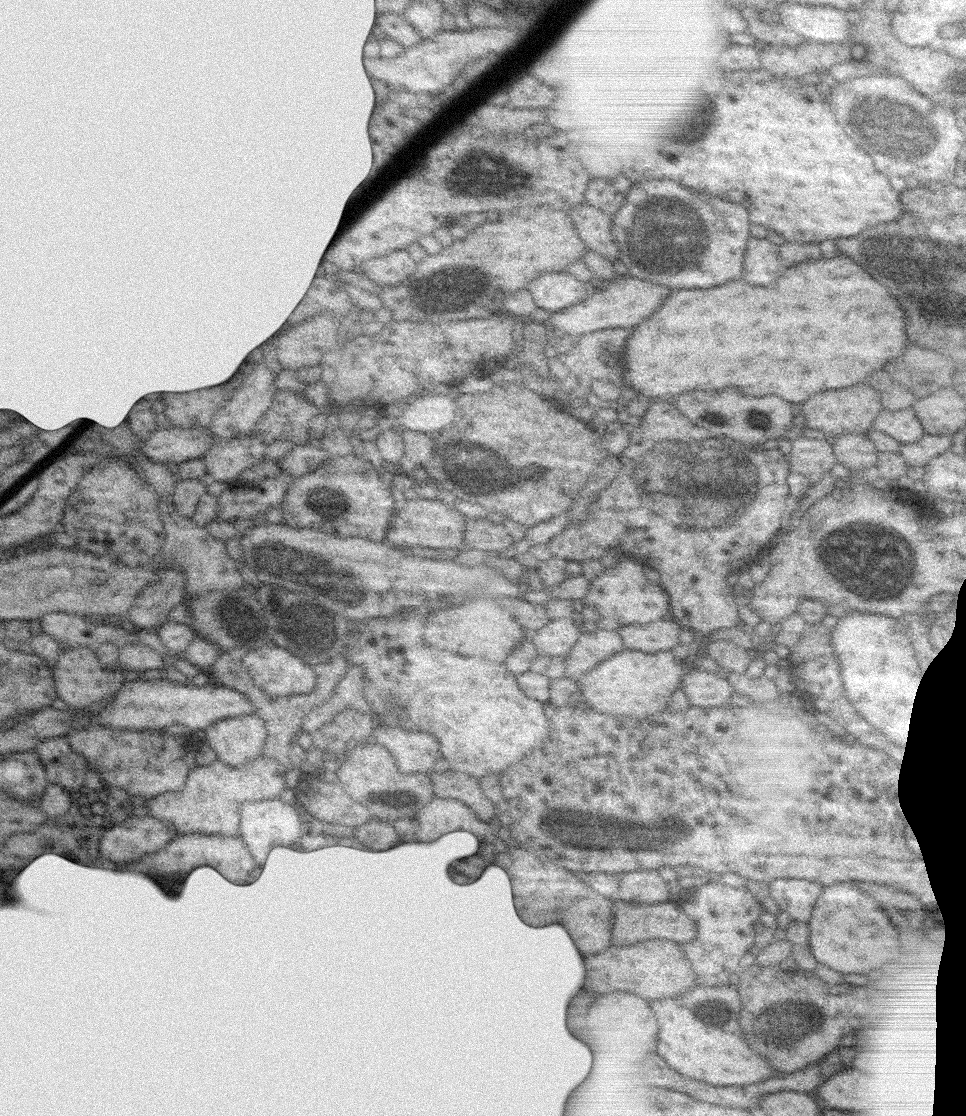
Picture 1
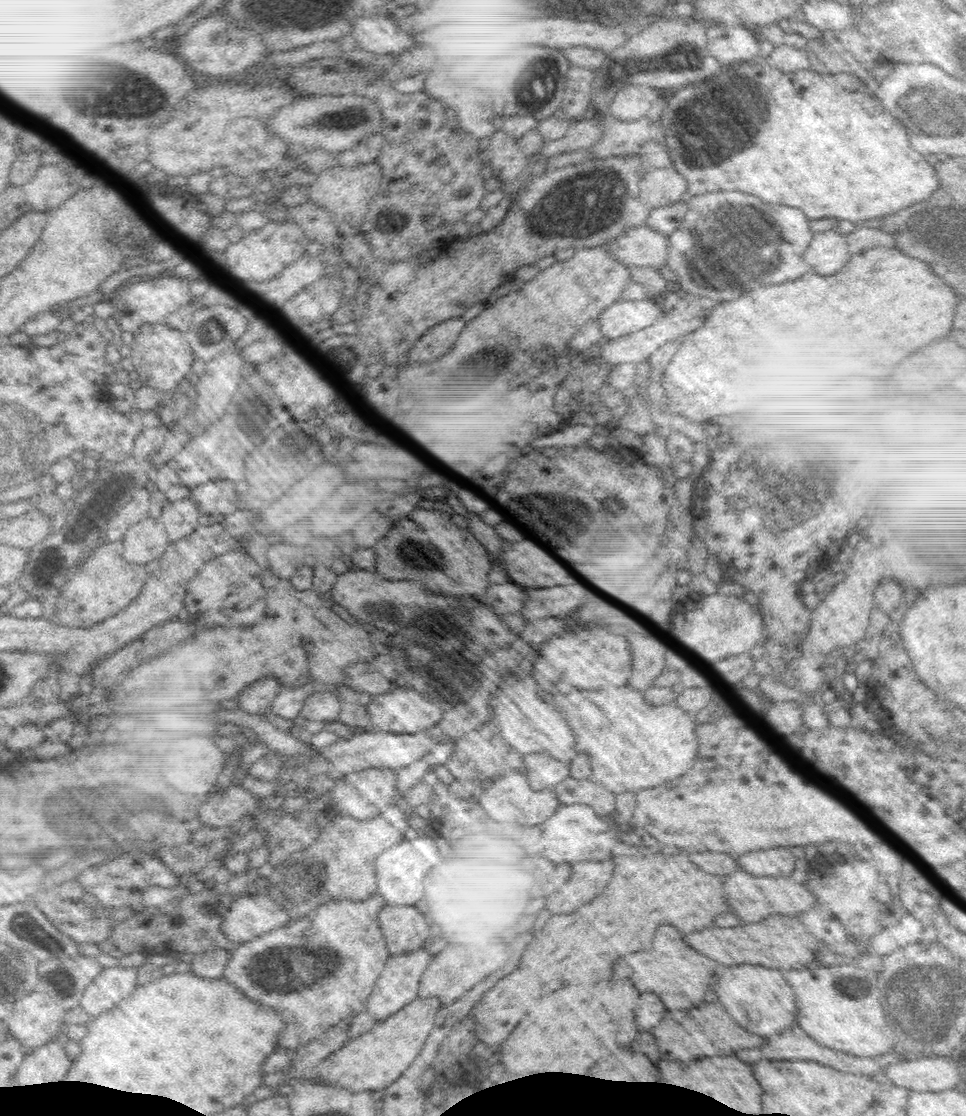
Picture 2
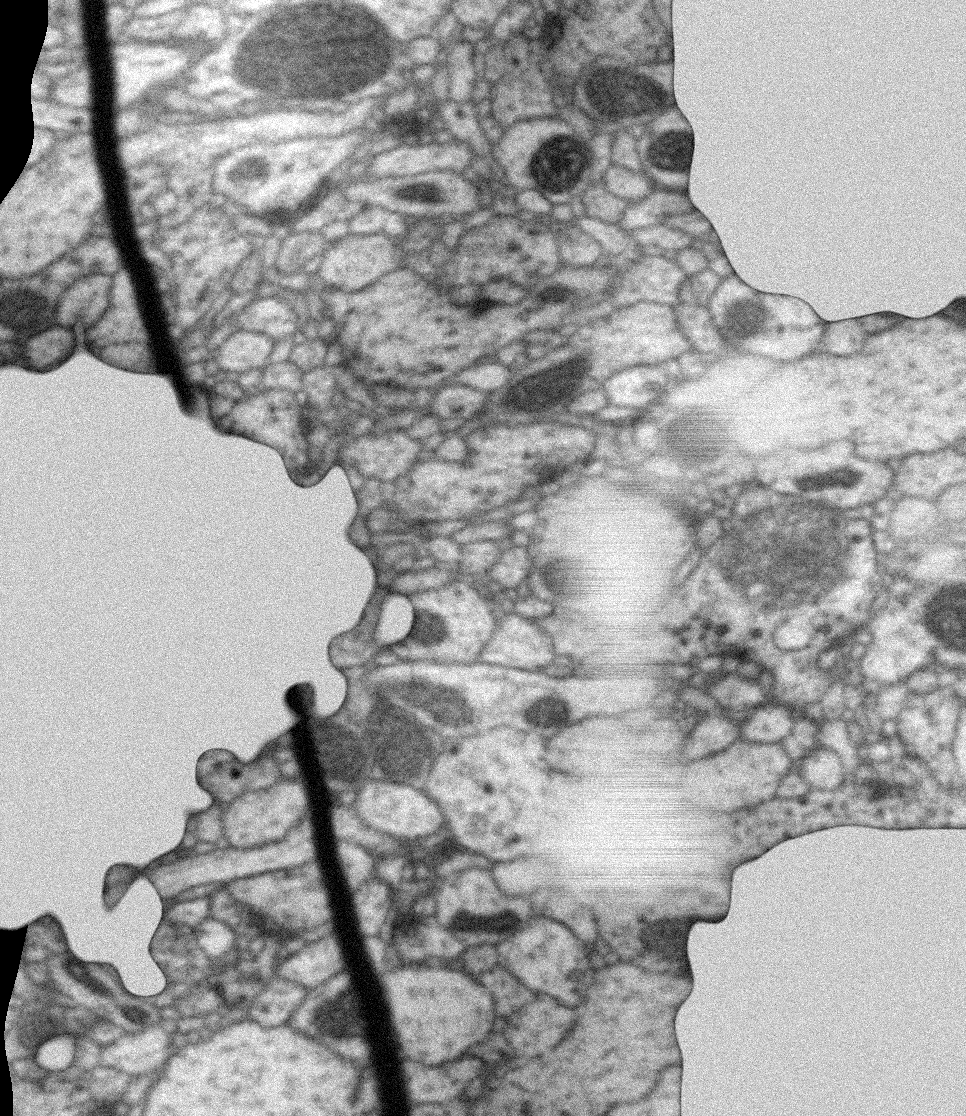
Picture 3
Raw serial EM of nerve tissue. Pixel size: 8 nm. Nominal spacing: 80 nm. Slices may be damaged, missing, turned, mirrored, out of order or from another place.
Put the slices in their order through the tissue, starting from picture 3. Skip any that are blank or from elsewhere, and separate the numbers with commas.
3, 1, 2

